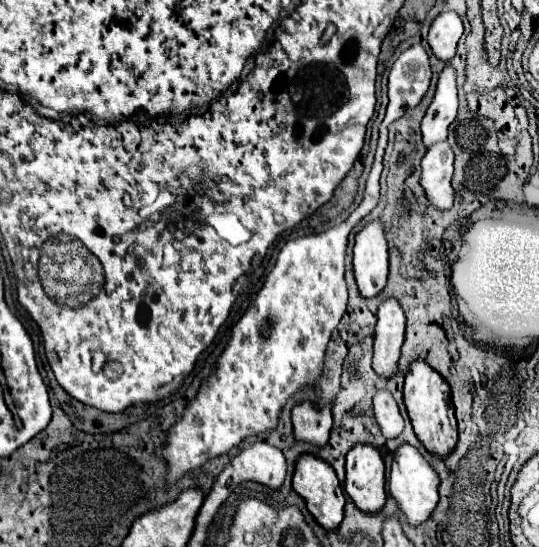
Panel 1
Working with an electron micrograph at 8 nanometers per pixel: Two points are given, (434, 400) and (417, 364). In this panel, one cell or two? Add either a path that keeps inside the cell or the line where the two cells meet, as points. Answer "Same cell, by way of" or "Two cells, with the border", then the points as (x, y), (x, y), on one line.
Same cell, by way of (430, 400)

